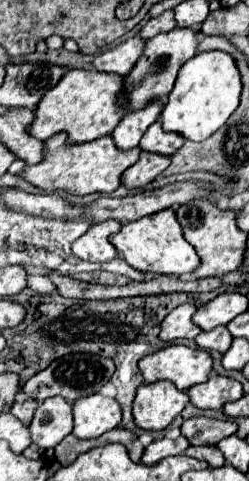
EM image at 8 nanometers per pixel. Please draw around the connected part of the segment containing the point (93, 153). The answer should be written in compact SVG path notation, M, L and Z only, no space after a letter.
M56 134L50 140L44 142L44 158L42 162L34 166L26 166L20 172L20 178L28 180L32 186L52 192L52 190L62 190L68 194L76 196L86 196L86 194L110 194L120 186L120 176L122 172L132 166L140 156L140 148L132 148L128 152L122 152L114 146L112 136L102 136L100 140L76 144L76 146L66 146L66 136Z

